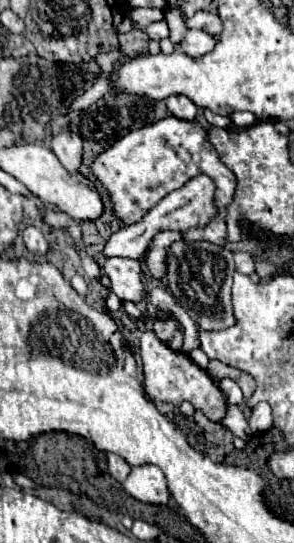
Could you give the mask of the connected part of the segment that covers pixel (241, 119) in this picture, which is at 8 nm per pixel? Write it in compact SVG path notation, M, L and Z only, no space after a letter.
M247 111L233 113L233 115L231 115L231 119L233 119L233 123L235 123L235 125L239 125L239 127L251 127L251 125L257 121L257 117L255 117L253 113L247 113Z

